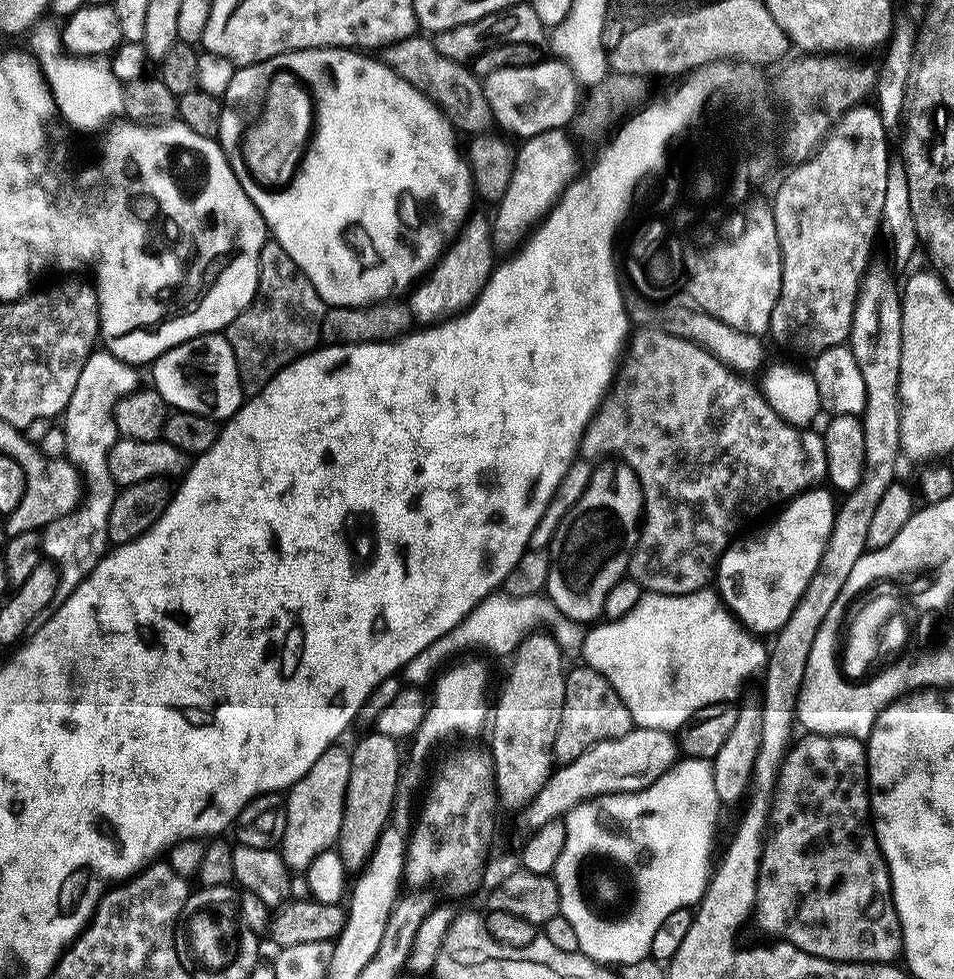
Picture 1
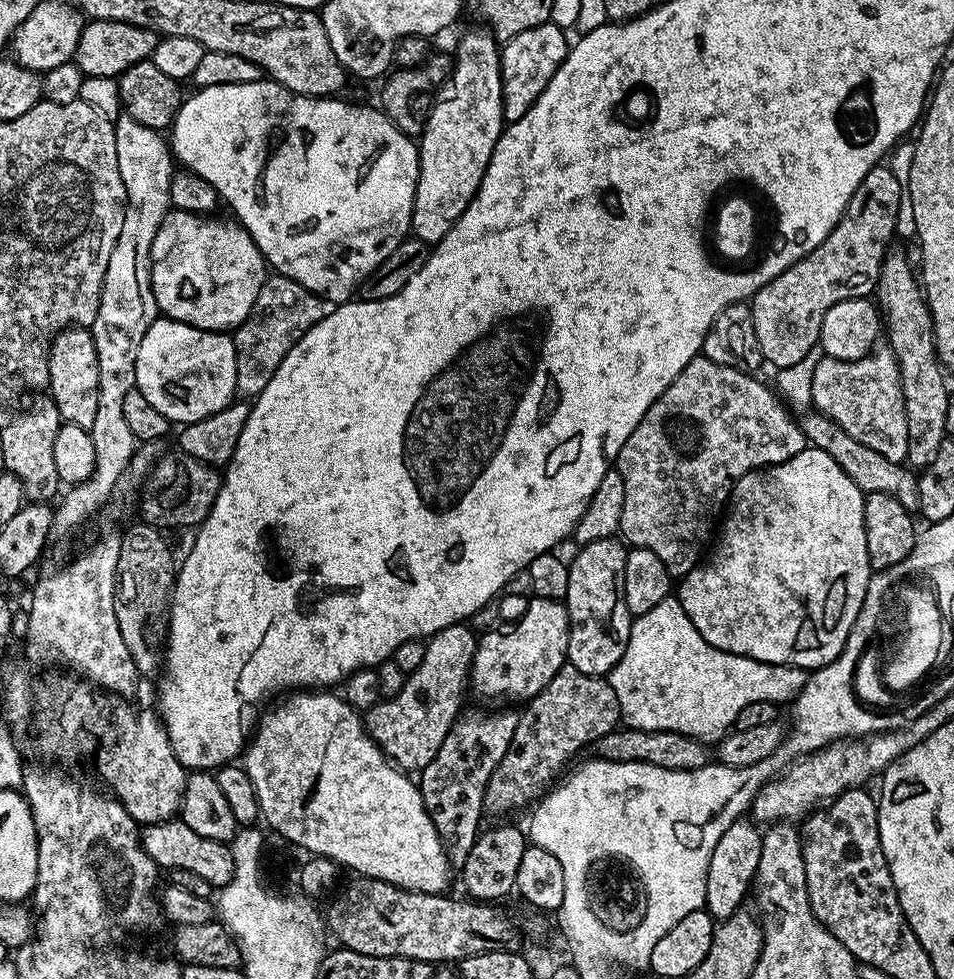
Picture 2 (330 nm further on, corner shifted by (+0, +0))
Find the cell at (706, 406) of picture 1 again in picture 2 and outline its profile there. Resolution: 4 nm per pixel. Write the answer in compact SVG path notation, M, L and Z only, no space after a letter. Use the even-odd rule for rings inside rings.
M702 354L695 356L684 367L682 374L678 374L678 378L674 378L674 382L670 382L670 386L666 391L652 403L650 410L646 410L642 422L638 422L634 434L630 434L630 438L626 438L622 450L616 455L614 468L615 471L622 474L622 483L626 485L626 506L622 506L622 522L620 523L619 535L631 547L645 548L651 550L654 554L658 554L662 566L666 566L666 570L674 578L683 578L688 571L701 563L702 557L713 539L714 529L717 527L718 521L721 519L731 497L732 487L734 487L737 480L741 480L747 472L755 472L761 468L786 462L799 454L806 446L804 432L798 423L797 417L789 411L785 401L772 388L773 393L762 381L756 379L760 378L746 372L734 370L730 366L722 366L718 362L710 362L710 358L706 358Z

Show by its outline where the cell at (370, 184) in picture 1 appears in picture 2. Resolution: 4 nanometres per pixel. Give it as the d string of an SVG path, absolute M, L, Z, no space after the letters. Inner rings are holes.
M271 78L258 82L246 82L234 86L210 86L193 91L193 96L181 103L176 121L170 129L170 151L177 161L180 160L187 171L200 176L220 195L225 205L232 207L231 215L254 238L264 255L267 267L273 273L290 278L315 296L321 296L326 302L333 305L343 304L357 295L364 279L390 254L394 254L396 247L403 240L409 239L412 230L412 211L414 210L414 194L416 183L420 177L420 153L418 144L413 137L408 136L394 122L388 120L387 114L379 107L359 108L356 104L347 104L344 98L325 98L322 96L298 96L286 86L276 83Z

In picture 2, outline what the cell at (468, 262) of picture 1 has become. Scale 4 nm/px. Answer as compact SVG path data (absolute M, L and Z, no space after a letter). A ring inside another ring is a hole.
M481 30L481 32L468 32L460 40L461 52L457 54L456 60L451 65L452 72L452 93L445 100L440 100L432 108L432 113L427 113L426 119L422 124L422 131L418 137L418 151L420 153L420 177L416 183L416 193L414 194L414 210L412 211L412 230L411 235L417 240L426 242L429 246L439 244L442 238L446 238L446 234L450 234L450 230L454 226L454 222L458 222L458 218L462 218L462 214L466 210L466 206L470 206L470 202L474 198L474 194L480 188L482 178L486 174L486 166L490 162L490 158L494 154L494 146L498 142L500 133L506 127L504 111L502 110L502 78L500 77L500 48L498 41L491 32Z

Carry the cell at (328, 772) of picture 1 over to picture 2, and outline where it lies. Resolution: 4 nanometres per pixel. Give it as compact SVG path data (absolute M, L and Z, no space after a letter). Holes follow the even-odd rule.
M467 623L451 624L427 637L426 658L422 658L418 670L407 673L402 690L363 713L364 729L370 738L405 773L419 774L430 765L461 715L464 691L470 688L477 639L477 633Z

